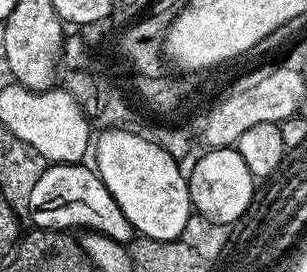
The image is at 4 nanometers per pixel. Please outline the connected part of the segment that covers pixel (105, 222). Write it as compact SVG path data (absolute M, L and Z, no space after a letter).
M55 163L45 170L29 186L27 195L29 207L27 218L39 230L67 230L82 228L82 231L96 231L125 245L131 244L136 232L121 207L105 187L105 183L91 167L84 163Z

